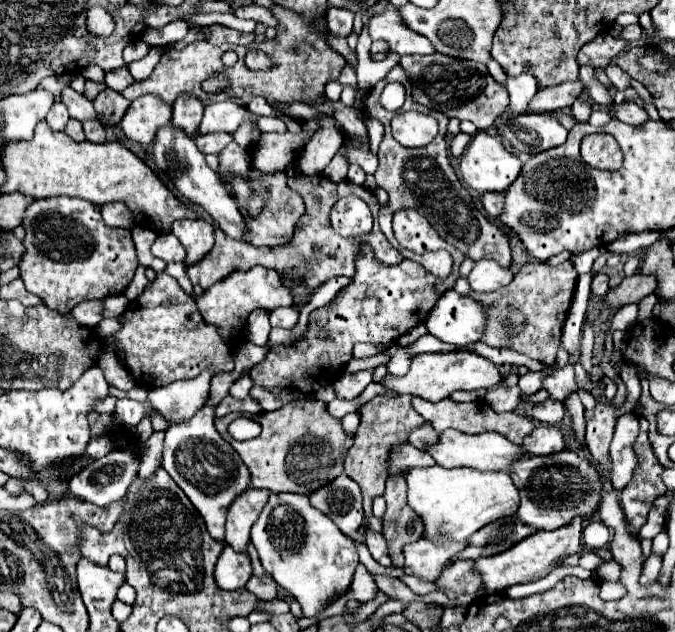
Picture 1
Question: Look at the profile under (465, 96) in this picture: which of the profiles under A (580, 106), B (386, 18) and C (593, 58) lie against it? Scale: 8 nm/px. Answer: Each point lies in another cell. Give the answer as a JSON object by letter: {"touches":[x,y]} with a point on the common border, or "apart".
{"A":"apart","B":{"touches":[418,54]},"C":"apart"}

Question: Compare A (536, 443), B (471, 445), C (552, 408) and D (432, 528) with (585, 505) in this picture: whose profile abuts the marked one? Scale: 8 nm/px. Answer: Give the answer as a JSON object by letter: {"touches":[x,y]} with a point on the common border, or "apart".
{"A":{"touches":[547,454]},"B":{"touches":[517,460]},"C":"apart","D":{"touches":[517,491]}}

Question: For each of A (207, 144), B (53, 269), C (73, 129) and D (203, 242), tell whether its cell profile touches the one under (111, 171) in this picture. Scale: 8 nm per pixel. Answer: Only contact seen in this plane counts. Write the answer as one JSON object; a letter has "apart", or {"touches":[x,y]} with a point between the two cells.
{"A":"apart","B":{"touches":[70,196]},"C":{"touches":[71,138]},"D":{"touches":[180,219]}}

